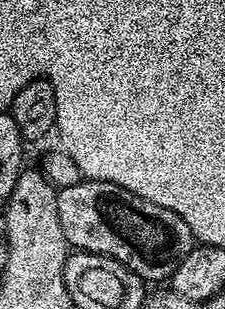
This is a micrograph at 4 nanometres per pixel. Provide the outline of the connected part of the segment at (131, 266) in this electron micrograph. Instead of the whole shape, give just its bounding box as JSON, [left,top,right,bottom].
[56,177,196,281]

